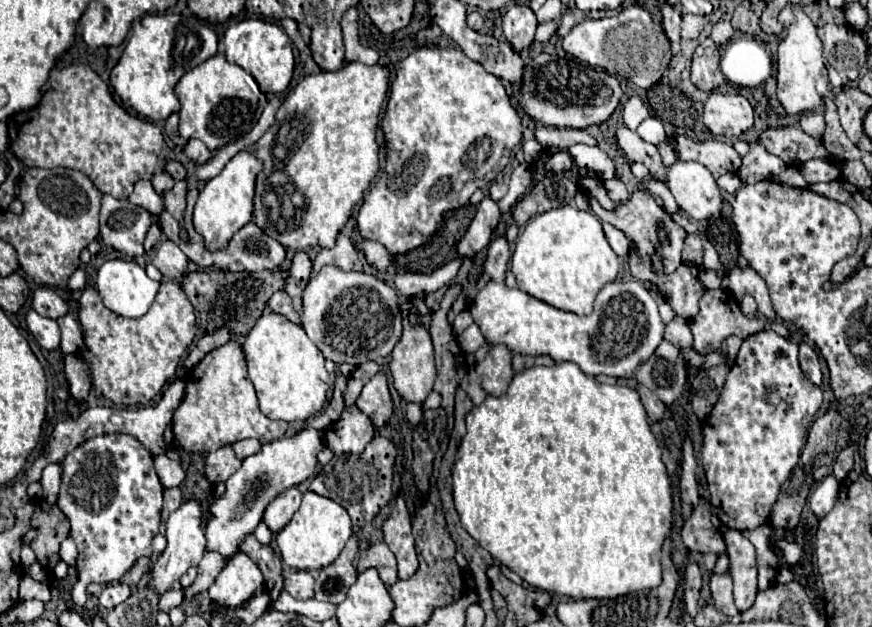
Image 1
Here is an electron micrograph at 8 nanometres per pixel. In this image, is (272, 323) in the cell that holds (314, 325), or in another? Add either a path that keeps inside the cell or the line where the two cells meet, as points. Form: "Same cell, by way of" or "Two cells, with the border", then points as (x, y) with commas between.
Two cells, with the border (301, 324), (308, 338), (320, 349), (327, 363)

